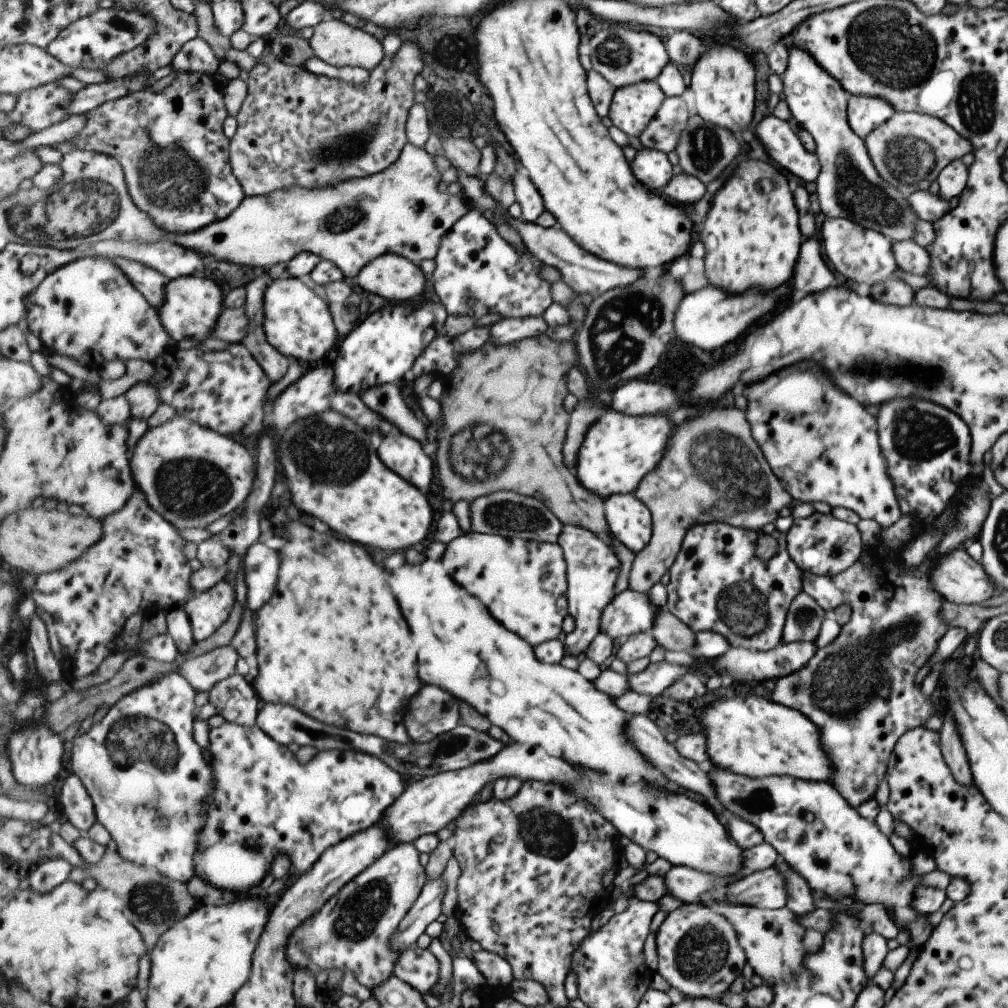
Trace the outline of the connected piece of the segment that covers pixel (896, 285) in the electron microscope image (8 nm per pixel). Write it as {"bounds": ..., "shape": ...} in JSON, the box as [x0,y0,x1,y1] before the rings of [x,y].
{"bounds":[868,276,914,307],"shape":[[[889,276],[869,286],[868,295],[884,305],[898,307],[912,303],[914,290],[897,276]]]}

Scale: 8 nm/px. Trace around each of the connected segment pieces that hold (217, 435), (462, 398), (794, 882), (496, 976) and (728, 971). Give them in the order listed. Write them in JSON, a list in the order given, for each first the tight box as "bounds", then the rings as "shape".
[{"bounds":[130,414,257,531],"shape":[[[179,414],[162,425],[151,427],[143,435],[131,452],[130,465],[136,484],[146,494],[148,503],[181,531],[205,529],[220,518],[231,516],[249,498],[257,476],[255,460],[243,444],[233,440],[231,435],[205,428]]]},{"bounds":[434,333,613,546],"shape":[[[550,333],[508,345],[486,341],[481,348],[461,353],[459,366],[453,370],[441,400],[441,438],[437,438],[439,446],[434,453],[446,500],[473,504],[477,498],[497,491],[519,493],[544,502],[565,525],[589,529],[611,546],[613,534],[606,520],[605,498],[586,489],[564,462],[563,449],[572,417],[564,402],[571,393],[568,376],[575,366],[580,367],[575,340],[560,341]]]},{"bounds":[776,860,815,918],"shape":[[[781,860],[778,861],[776,867],[778,866],[787,880],[786,891],[789,893],[789,902],[787,902],[786,907],[791,909],[797,918],[810,913],[815,909],[815,904],[813,904],[813,893],[809,885]]]},{"bounds":[472,948,514,989],"shape":[[[482,948],[472,954],[472,960],[493,989],[511,984],[514,979],[512,966],[498,954]]]},{"bounds":[657,903,748,1000],"shape":[[[682,903],[674,911],[671,911],[657,934],[657,946],[659,946],[659,972],[661,972],[661,976],[671,986],[694,999],[707,997],[708,999],[720,1000],[721,996],[731,988],[731,984],[742,976],[745,964],[748,962],[746,949],[739,944],[738,932],[730,920],[701,903]]]}]

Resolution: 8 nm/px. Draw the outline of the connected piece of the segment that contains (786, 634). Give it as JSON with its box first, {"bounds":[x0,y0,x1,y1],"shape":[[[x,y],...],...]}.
{"bounds":[783,591,827,642],"shape":[[[799,591],[789,603],[784,618],[783,642],[814,642],[827,614],[809,595]]]}

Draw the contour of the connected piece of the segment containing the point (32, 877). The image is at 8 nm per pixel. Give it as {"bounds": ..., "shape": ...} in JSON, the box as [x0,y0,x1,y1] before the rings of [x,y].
{"bounds":[26,858,74,893],"shape":[[[65,858],[48,859],[26,876],[27,885],[35,892],[46,893],[55,890],[65,881],[70,880],[74,866]]]}

